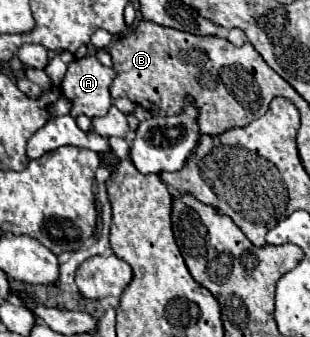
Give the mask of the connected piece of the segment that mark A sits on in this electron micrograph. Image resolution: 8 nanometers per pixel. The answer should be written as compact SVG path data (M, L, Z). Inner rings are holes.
M94 55L74 59L68 63L68 71L62 81L62 93L72 101L70 115L102 117L112 107L110 85L114 79L114 69L104 67Z

